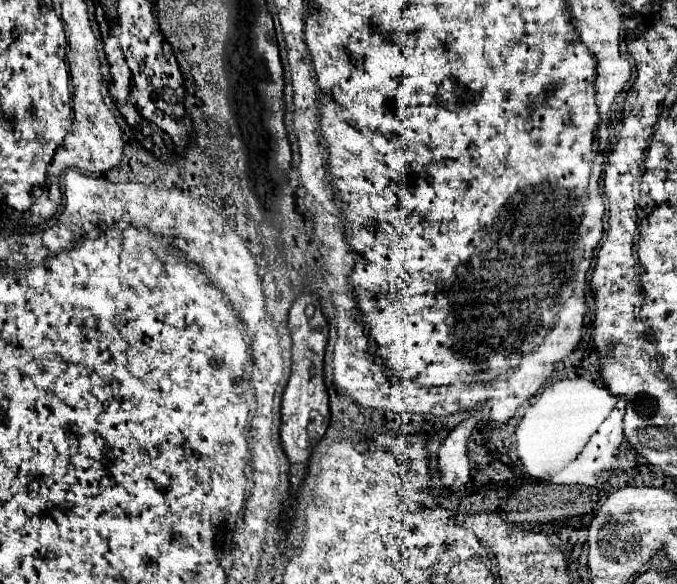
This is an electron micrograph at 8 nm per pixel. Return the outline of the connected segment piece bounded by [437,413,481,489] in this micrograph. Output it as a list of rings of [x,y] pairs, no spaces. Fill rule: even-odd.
[[[479,413],[471,415],[447,435],[447,441],[441,443],[437,467],[439,467],[443,485],[451,489],[459,489],[461,485],[469,481],[471,465],[469,465],[469,455],[467,455],[467,443],[471,439],[471,433],[479,427],[479,421],[481,421]]]

